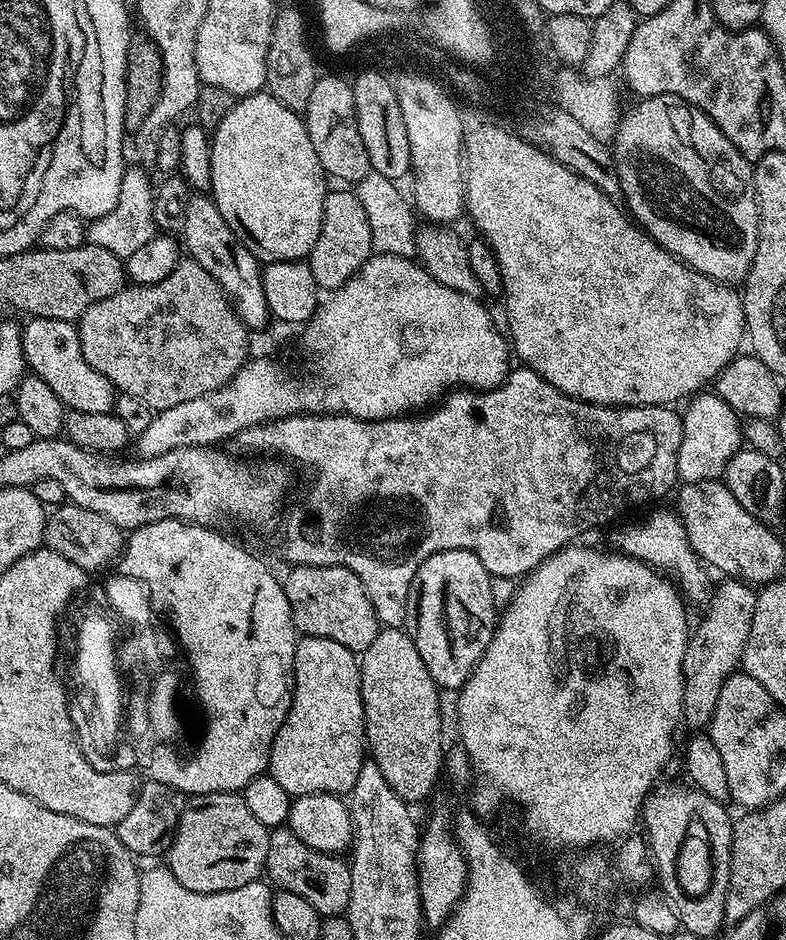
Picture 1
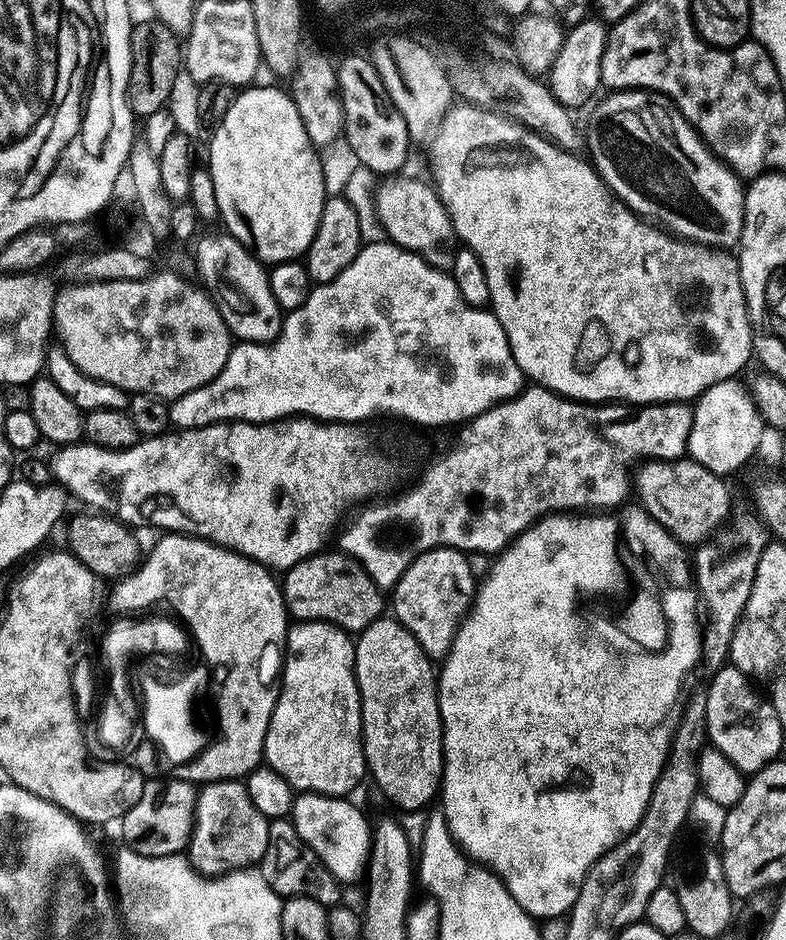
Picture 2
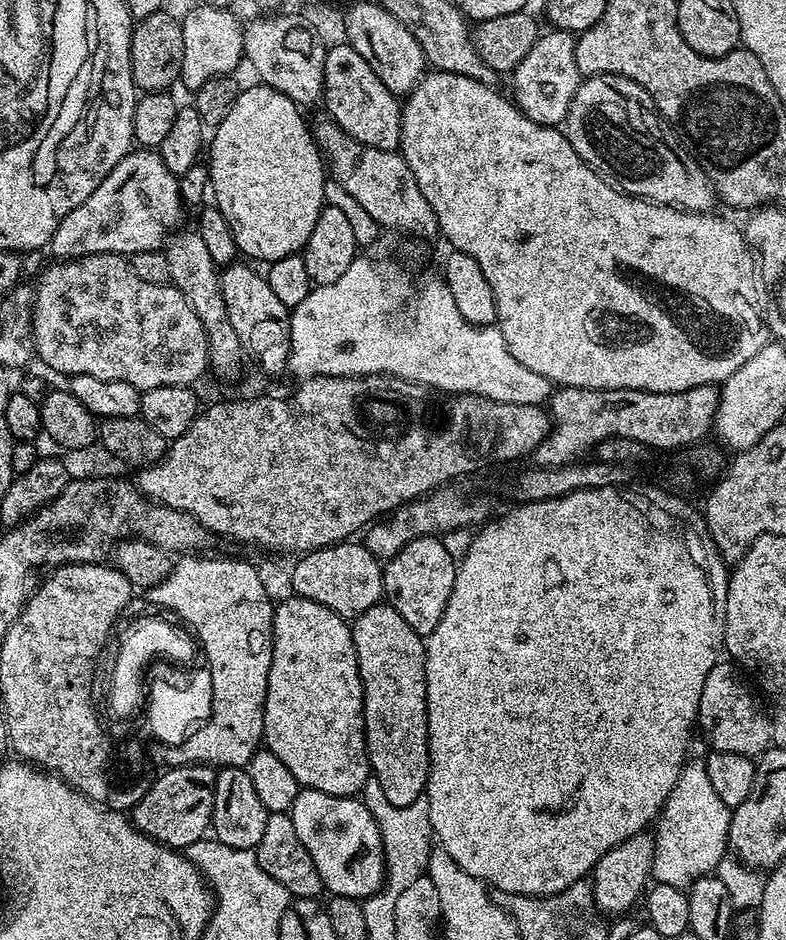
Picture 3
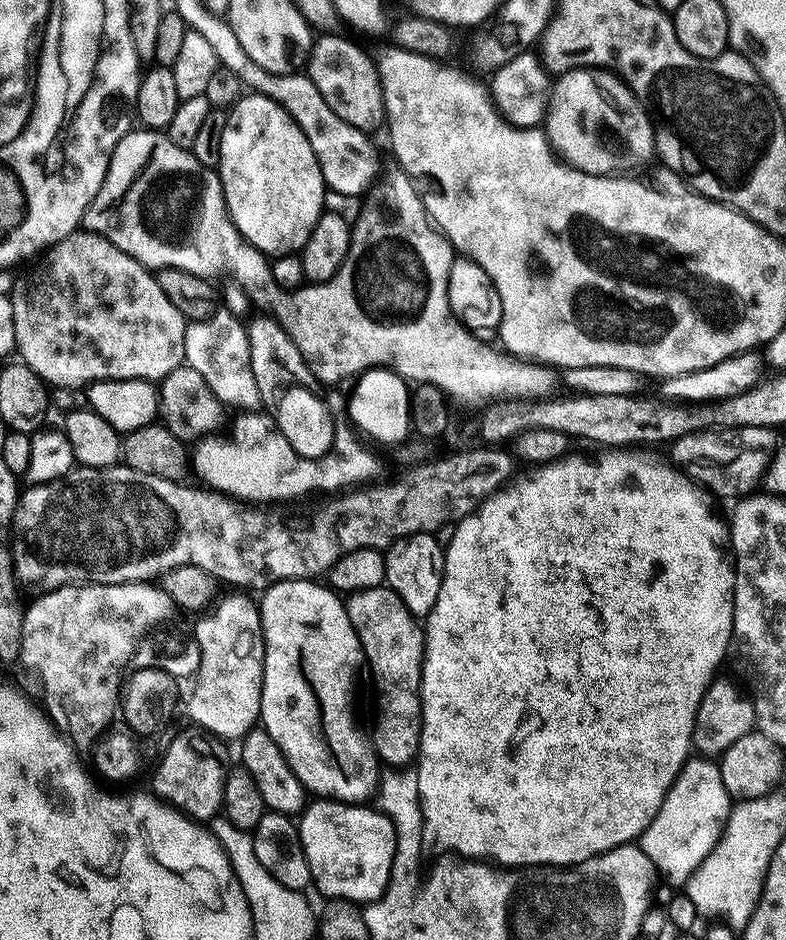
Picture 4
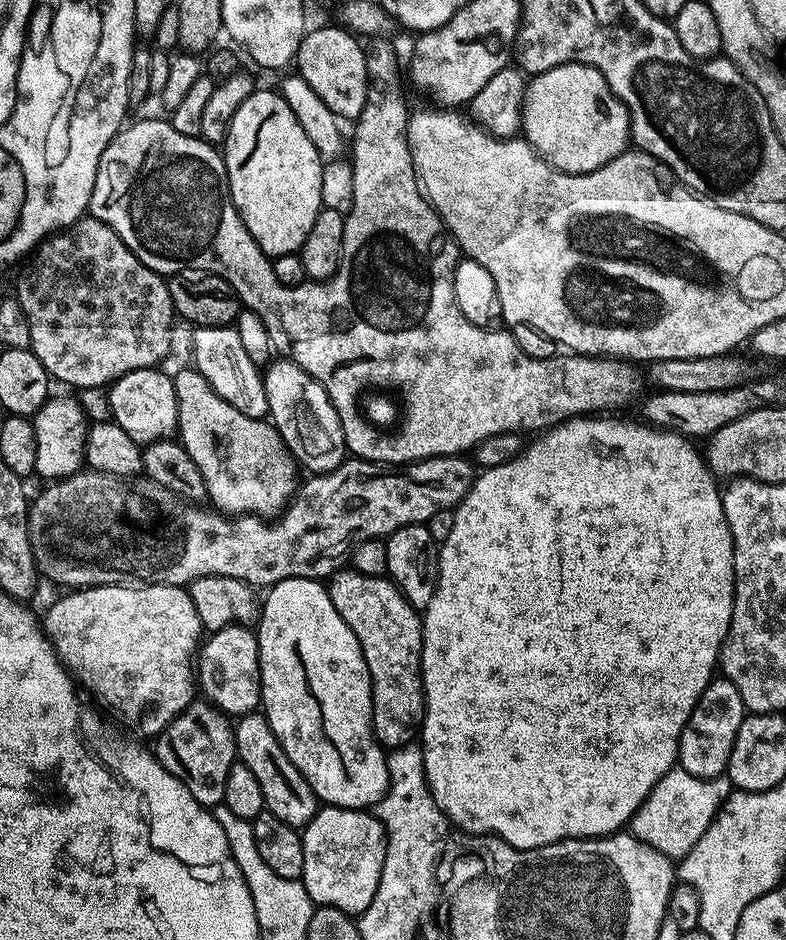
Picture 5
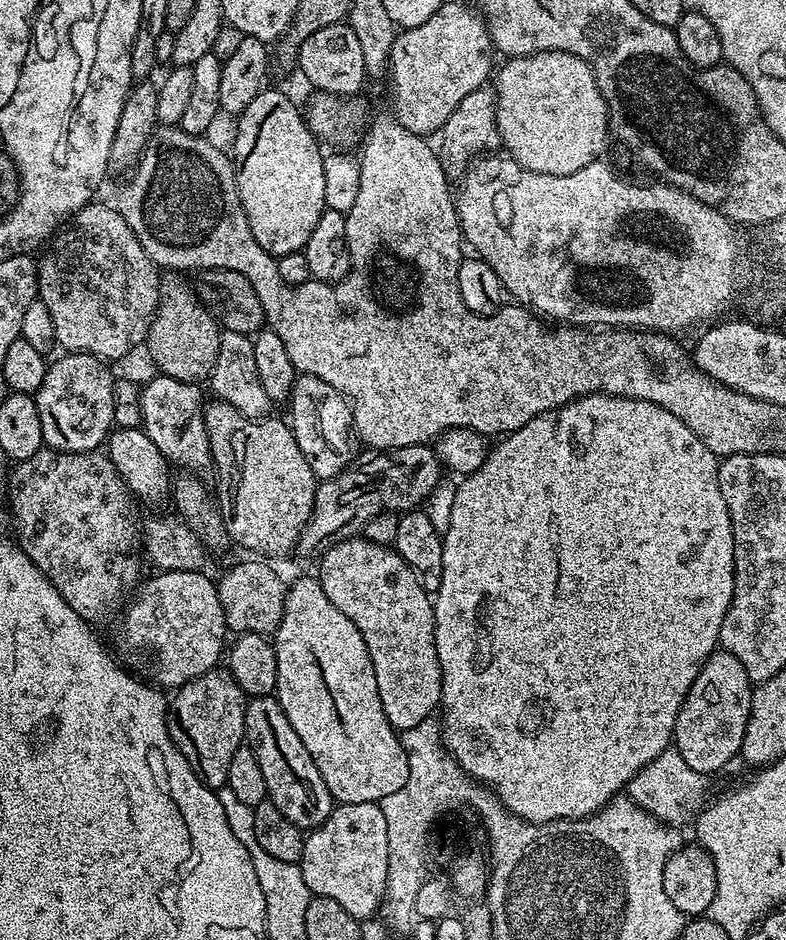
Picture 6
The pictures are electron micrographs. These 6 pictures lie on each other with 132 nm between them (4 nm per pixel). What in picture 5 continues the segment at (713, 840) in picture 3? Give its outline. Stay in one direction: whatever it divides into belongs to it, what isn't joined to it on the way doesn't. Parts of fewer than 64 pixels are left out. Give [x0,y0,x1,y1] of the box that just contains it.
[630,767,732,860]

